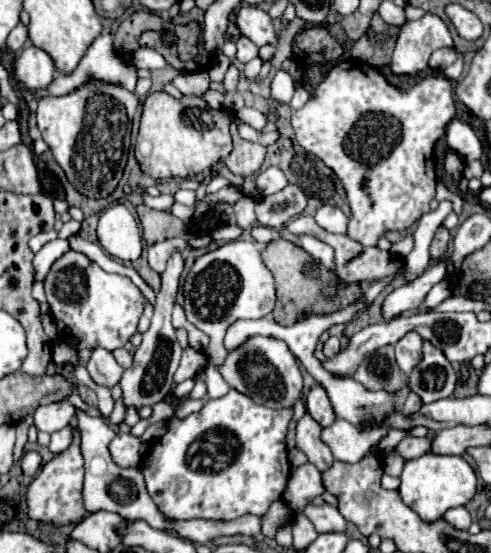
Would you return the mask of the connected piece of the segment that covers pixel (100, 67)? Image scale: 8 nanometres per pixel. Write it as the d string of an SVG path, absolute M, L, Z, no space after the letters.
M104 31L88 49L88 53L82 57L80 65L76 71L68 77L56 73L52 83L46 87L48 95L60 97L68 95L76 89L80 89L88 81L102 81L102 83L112 83L120 85L128 91L134 91L136 85L136 67L132 63L122 61L114 47L112 47L112 35Z

